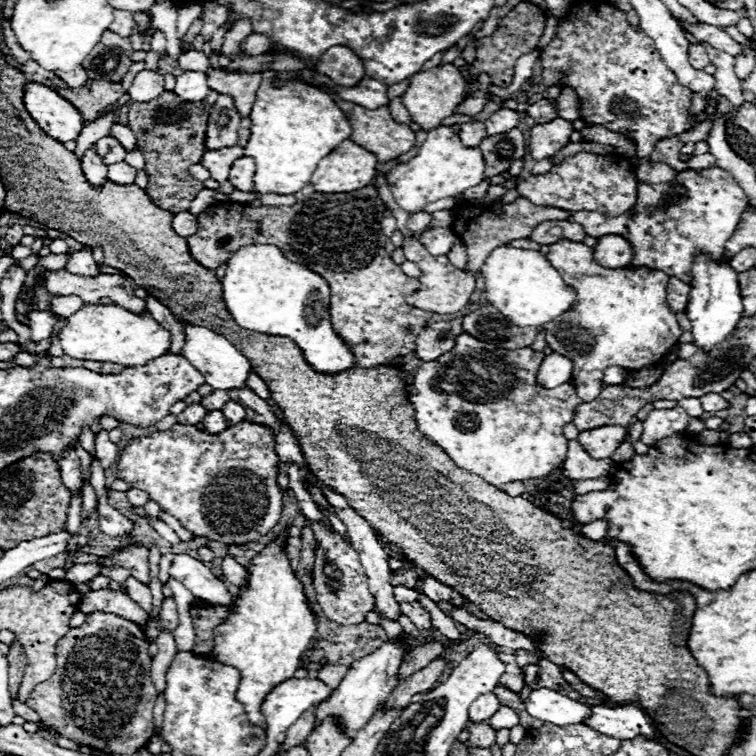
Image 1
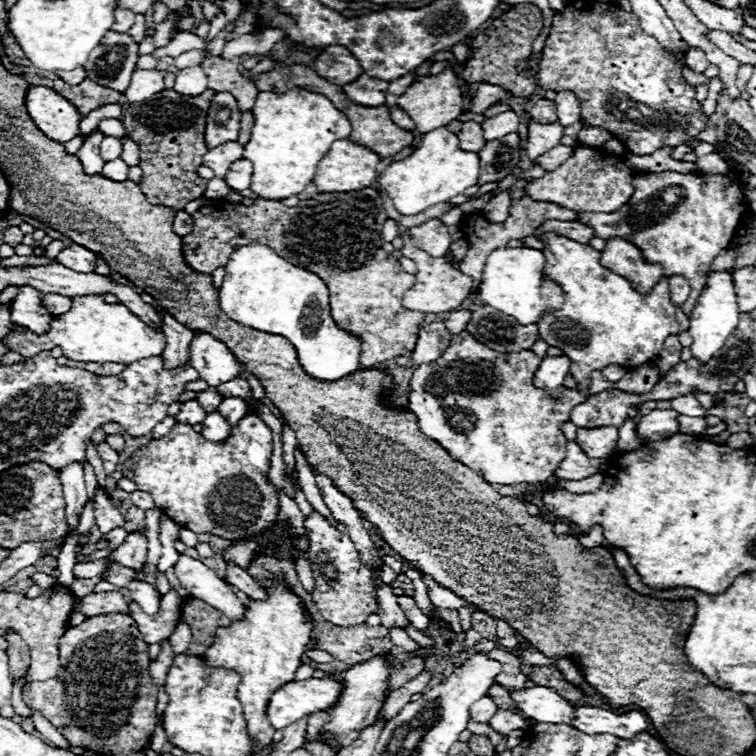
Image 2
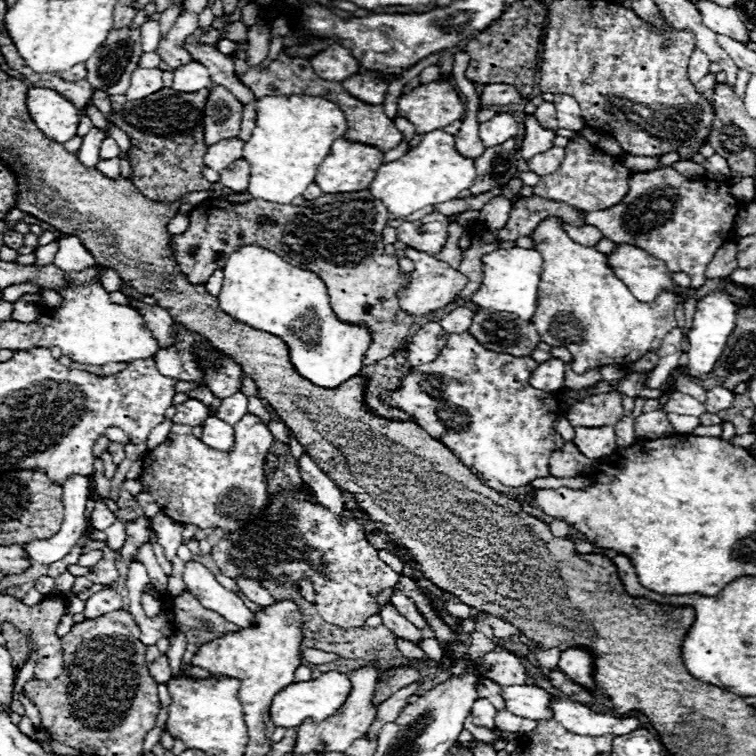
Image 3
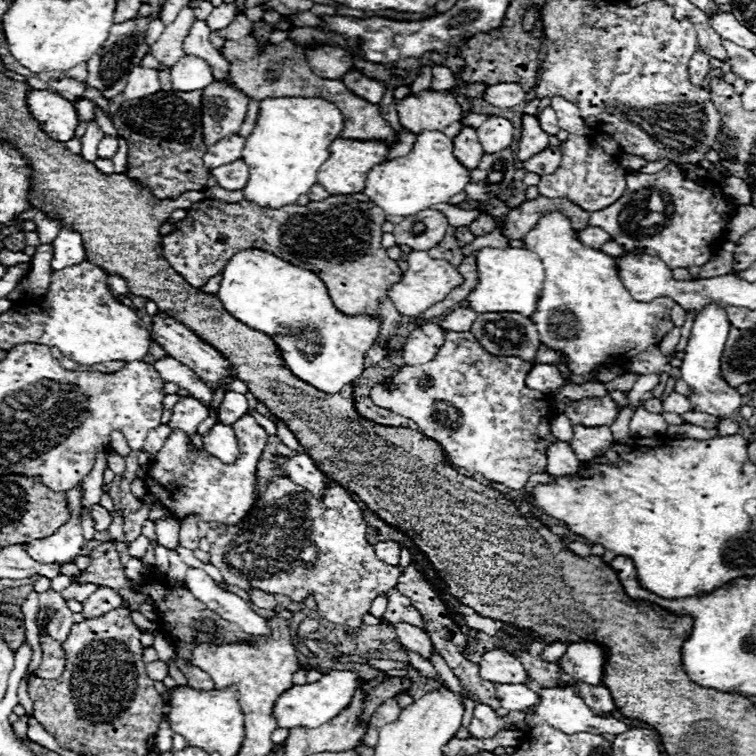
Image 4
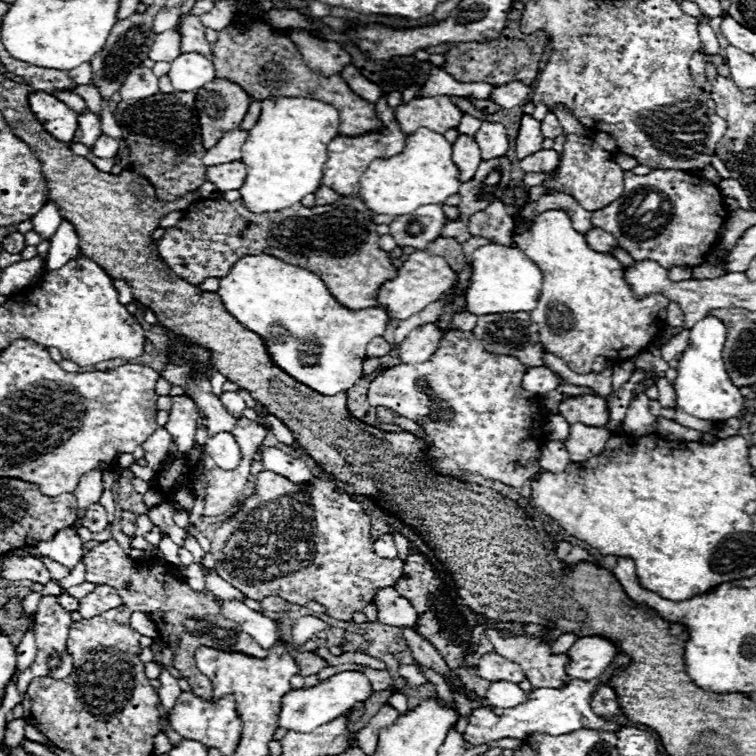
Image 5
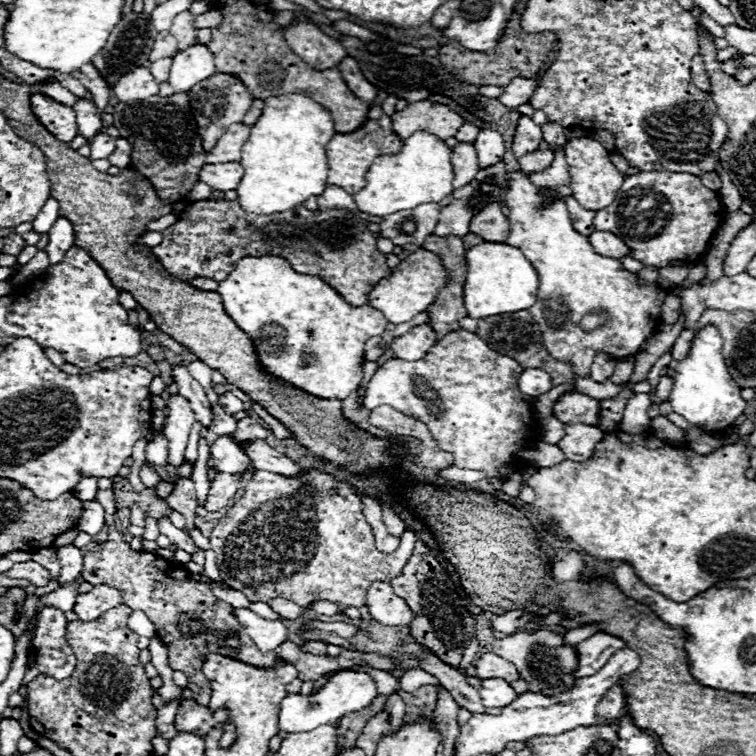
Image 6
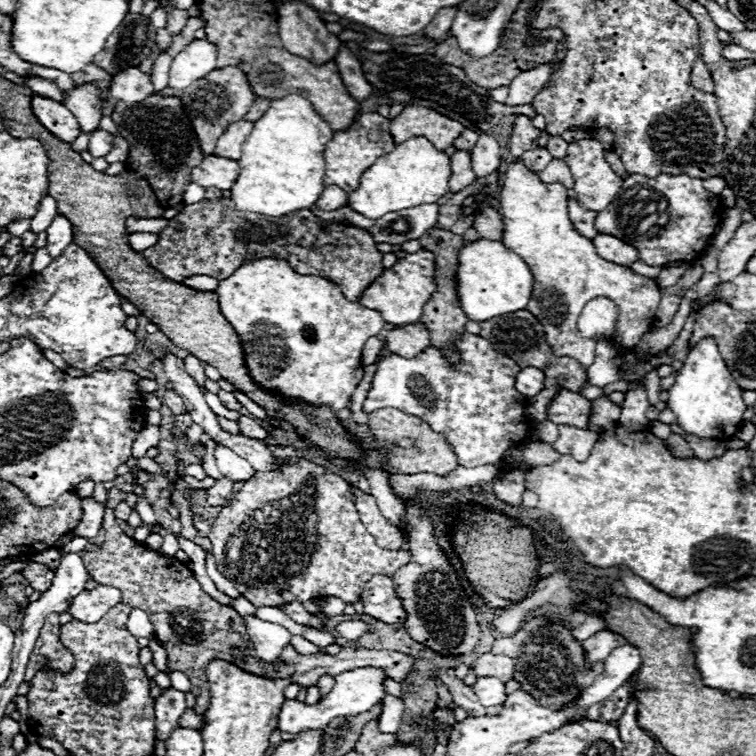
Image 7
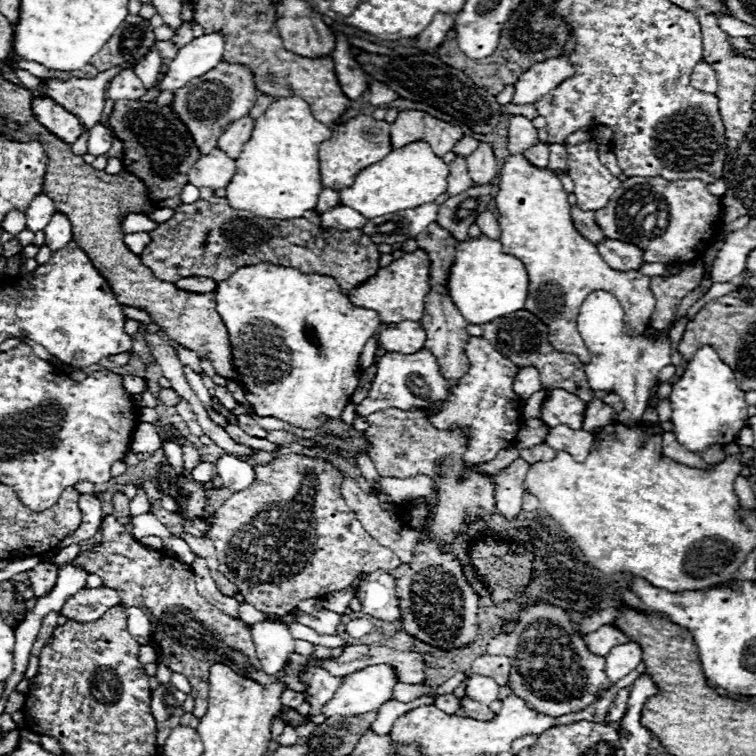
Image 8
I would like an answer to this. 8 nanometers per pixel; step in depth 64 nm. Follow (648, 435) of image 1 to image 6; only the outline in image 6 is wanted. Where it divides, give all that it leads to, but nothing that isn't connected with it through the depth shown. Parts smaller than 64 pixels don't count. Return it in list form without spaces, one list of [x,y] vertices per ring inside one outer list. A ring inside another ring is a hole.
[[[632,394],[626,402],[624,416],[620,420],[620,430],[626,434],[648,432],[648,428],[650,428],[650,416],[648,416],[650,404],[652,404],[652,400],[648,394]]]

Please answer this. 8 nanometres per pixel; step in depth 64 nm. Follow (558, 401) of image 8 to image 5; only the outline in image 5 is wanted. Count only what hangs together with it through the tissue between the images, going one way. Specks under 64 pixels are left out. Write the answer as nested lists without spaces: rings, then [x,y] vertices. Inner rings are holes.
[[[570,396],[560,402],[558,414],[568,424],[590,424],[590,426],[604,426],[608,422],[608,408],[606,400],[600,396]]]

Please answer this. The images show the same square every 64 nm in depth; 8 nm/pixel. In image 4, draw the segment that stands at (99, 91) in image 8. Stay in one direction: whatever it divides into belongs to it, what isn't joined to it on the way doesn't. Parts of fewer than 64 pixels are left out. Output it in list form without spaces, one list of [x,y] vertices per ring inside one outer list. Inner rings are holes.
[[[90,120],[88,126],[86,126],[86,134],[80,138],[80,142],[82,142],[82,158],[84,160],[94,162],[98,158],[96,150],[98,150],[98,142],[102,140],[102,136],[104,136],[104,132],[98,128],[98,124],[94,120]]]

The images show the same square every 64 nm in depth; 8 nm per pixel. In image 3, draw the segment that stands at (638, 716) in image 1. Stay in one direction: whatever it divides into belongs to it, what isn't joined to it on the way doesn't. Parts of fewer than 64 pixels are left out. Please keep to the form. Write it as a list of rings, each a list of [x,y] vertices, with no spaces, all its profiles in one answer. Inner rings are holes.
[[[564,694],[554,696],[550,708],[552,708],[552,720],[562,724],[572,734],[624,736],[640,728],[640,721],[636,716],[617,718],[610,714],[598,713]]]

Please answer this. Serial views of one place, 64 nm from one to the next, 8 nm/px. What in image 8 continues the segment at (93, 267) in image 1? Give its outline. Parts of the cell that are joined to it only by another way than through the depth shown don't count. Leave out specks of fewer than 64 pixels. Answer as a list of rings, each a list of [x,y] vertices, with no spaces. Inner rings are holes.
[[[56,212],[50,220],[50,224],[44,228],[44,238],[46,238],[46,246],[56,252],[60,248],[64,248],[70,240],[72,240],[72,226],[70,226],[70,220]]]

